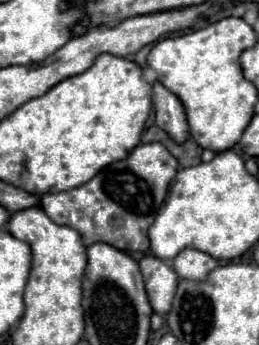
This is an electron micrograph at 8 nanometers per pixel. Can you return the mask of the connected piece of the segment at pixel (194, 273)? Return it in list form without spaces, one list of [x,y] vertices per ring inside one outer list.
[[[184,249],[172,261],[172,265],[174,265],[176,273],[180,275],[180,279],[204,281],[204,277],[208,277],[208,273],[218,265],[218,261],[214,257],[210,257],[208,253],[202,253],[196,249]]]

